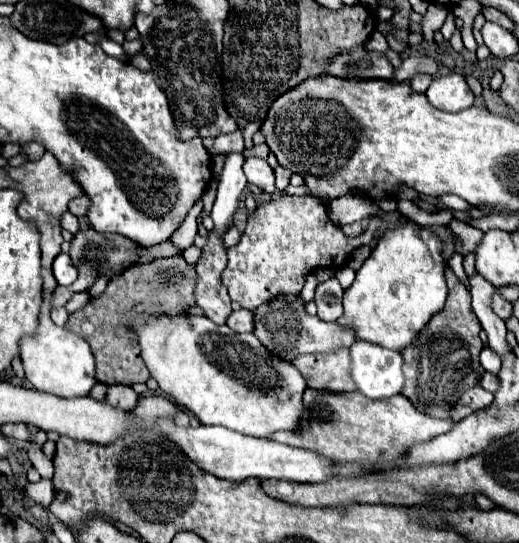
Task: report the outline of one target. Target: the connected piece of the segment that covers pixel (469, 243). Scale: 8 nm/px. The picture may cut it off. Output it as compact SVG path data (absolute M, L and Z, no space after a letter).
M453 218L453 222L449 226L455 232L455 236L459 236L459 240L461 240L461 246L463 246L461 254L463 256L467 256L475 248L475 244L481 240L481 236L483 236L481 230L473 228L473 226L469 226L469 224L461 222L461 220L455 220L455 218Z

